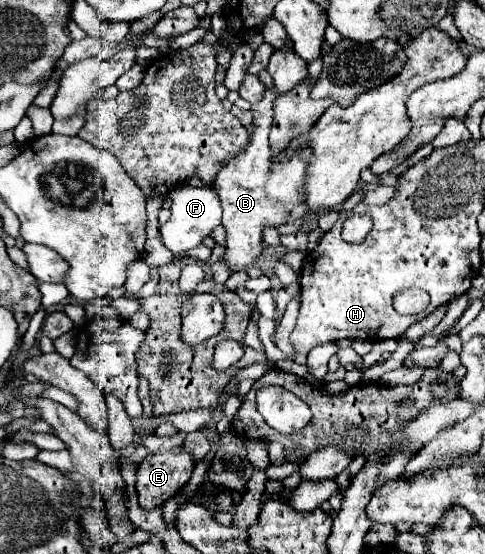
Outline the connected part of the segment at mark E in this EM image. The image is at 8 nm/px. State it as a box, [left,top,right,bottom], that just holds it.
[137,445,195,507]

